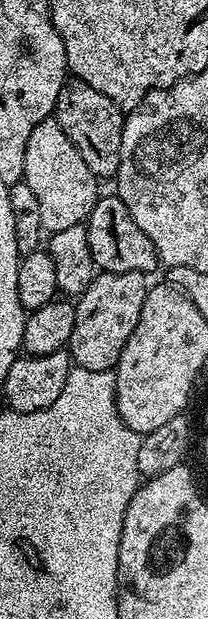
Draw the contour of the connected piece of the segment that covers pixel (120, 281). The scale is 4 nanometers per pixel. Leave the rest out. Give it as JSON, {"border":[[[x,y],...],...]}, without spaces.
{"border":[[[98,272],[93,282],[76,298],[75,331],[71,331],[68,351],[74,366],[87,371],[116,370],[119,355],[139,323],[139,311],[143,311],[147,292],[144,273],[103,273]]]}

